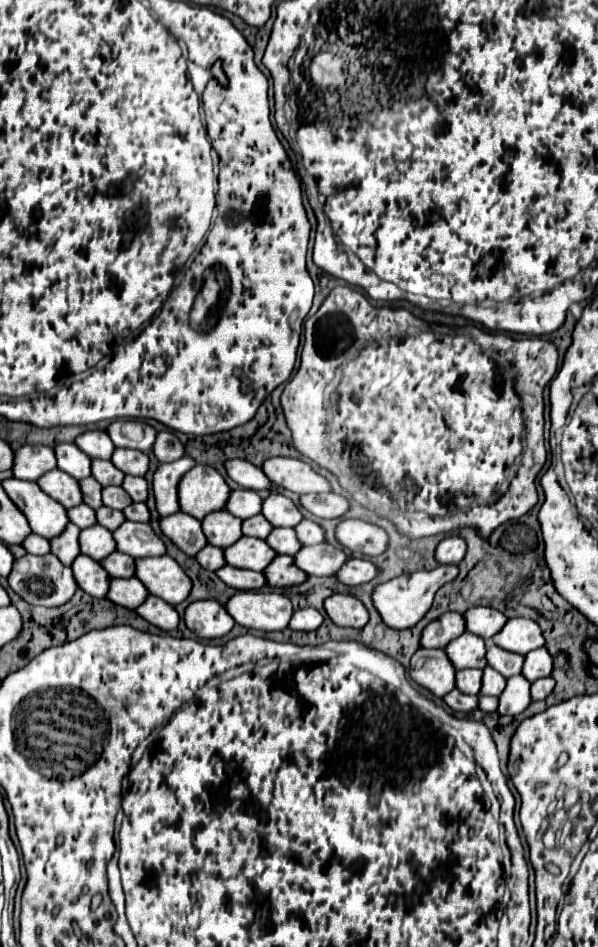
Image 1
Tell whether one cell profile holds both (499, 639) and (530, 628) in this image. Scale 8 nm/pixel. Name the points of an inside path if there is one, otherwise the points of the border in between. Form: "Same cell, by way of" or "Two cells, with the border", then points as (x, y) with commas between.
Same cell, by way of (514, 639)

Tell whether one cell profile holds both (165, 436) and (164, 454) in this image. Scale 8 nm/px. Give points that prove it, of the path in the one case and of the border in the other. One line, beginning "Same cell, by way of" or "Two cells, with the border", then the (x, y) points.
Same cell, by way of (160, 445)

